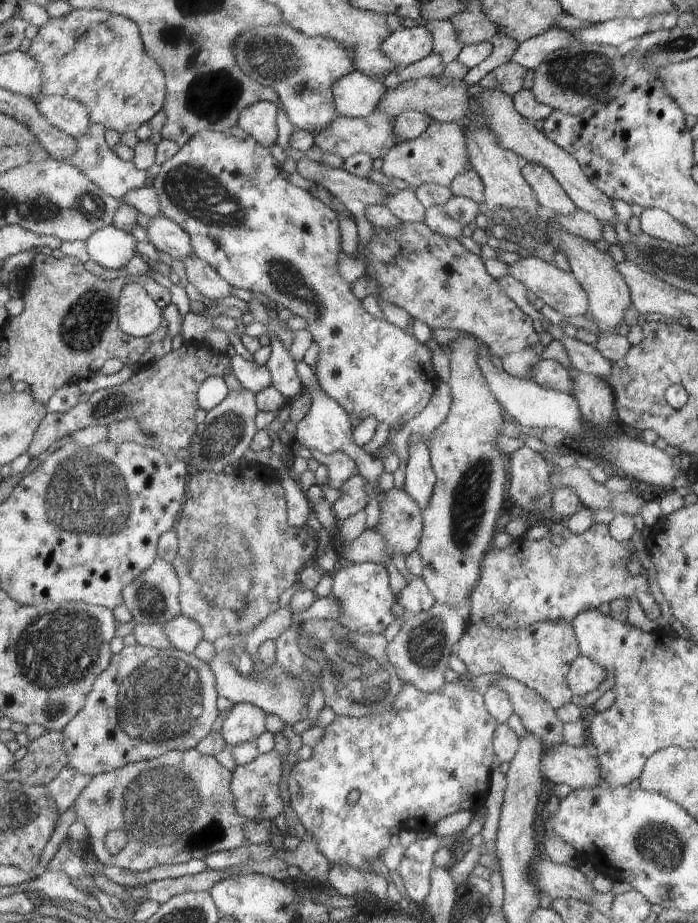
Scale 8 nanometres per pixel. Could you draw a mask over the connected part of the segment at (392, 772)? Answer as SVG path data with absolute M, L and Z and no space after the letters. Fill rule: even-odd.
M468 673L458 675L458 681L444 683L442 691L425 693L413 684L404 683L402 690L398 693L391 709L386 712L367 714L365 717L349 717L348 715L336 715L334 720L325 726L322 738L313 746L312 756L305 761L297 761L290 770L288 786L290 791L289 806L295 810L301 823L306 830L311 830L316 839L318 850L333 865L348 865L353 869L360 869L363 873L376 873L368 868L368 862L374 858L381 857L381 852L390 845L390 828L401 830L434 831L435 824L447 816L460 811L472 811L474 814L485 806L485 800L489 793L490 771L496 760L493 751L493 738L499 722L486 710L482 691L472 684L471 676ZM356 790L360 794L360 799L353 806L348 805L348 794Z

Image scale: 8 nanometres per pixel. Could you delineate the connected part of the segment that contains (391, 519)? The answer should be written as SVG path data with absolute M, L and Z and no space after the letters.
M393 488L385 494L384 500L380 503L380 524L374 531L378 531L387 542L391 550L391 562L398 552L402 552L406 558L412 551L418 550L420 544L423 531L421 508L406 491Z

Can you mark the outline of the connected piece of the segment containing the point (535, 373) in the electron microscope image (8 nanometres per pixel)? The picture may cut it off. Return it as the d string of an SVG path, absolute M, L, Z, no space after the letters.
M542 359L533 367L531 378L538 386L571 394L575 398L575 386L567 368L554 359Z

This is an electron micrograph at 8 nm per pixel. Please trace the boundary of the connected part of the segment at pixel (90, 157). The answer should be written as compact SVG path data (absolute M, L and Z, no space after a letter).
M98 123L89 126L84 136L78 137L76 152L69 158L68 163L80 169L98 188L106 194L122 202L131 190L142 187L152 187L153 180L148 178L148 172L138 170L132 161L123 161L113 150L108 147L104 139L105 128Z

